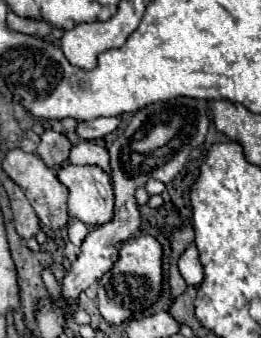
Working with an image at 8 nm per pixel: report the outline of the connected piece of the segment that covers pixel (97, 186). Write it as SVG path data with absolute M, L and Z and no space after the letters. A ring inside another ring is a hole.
M67 164L57 176L69 188L69 216L87 226L103 224L113 216L113 188L103 168Z

